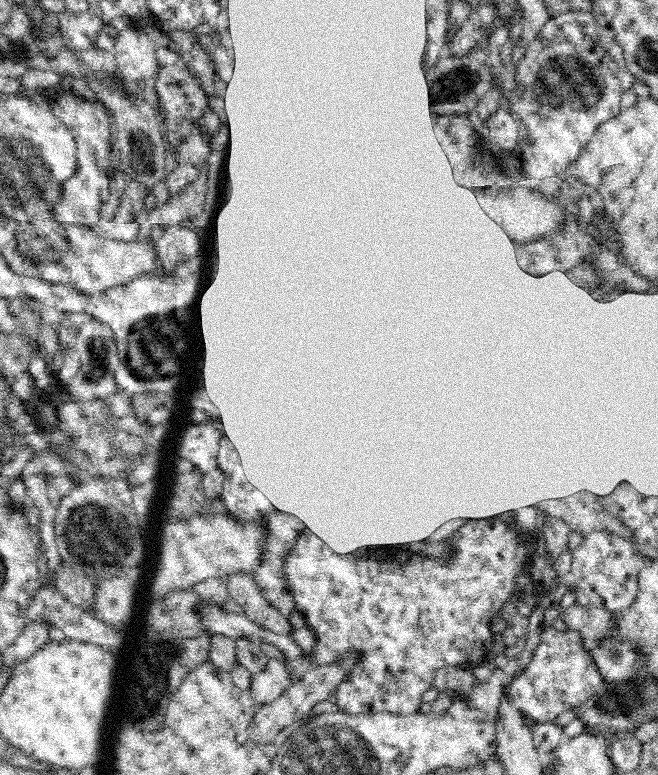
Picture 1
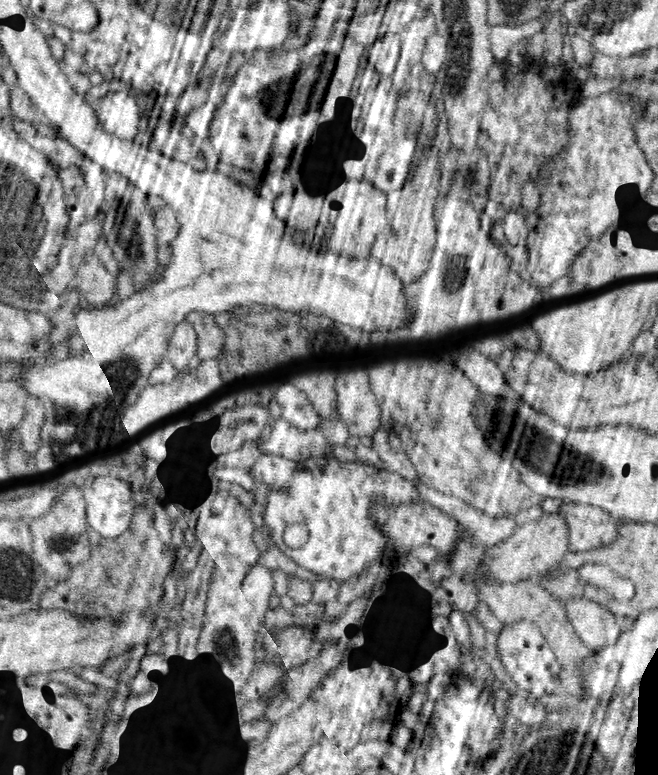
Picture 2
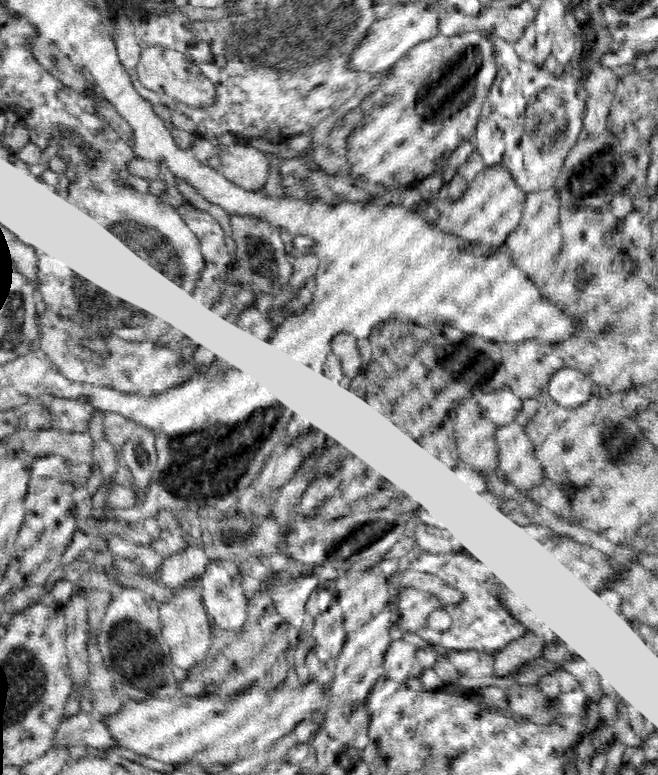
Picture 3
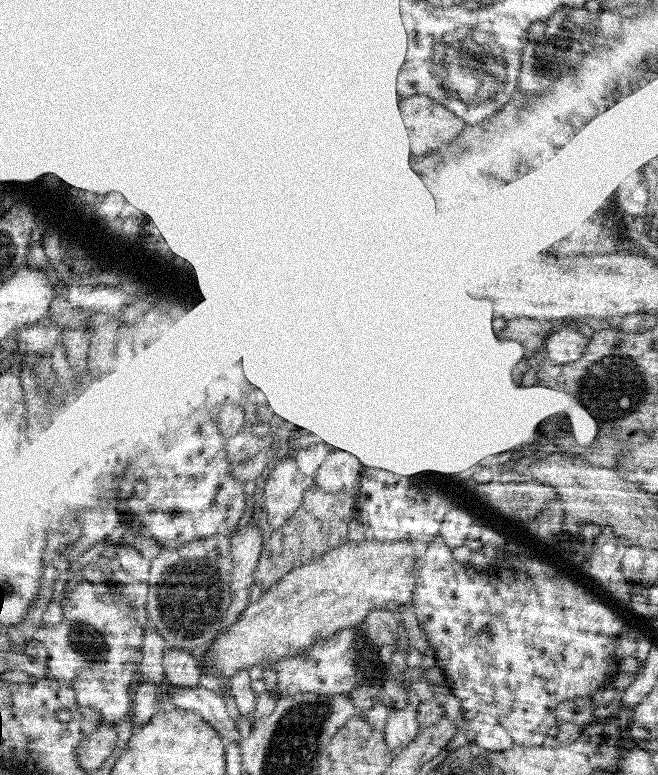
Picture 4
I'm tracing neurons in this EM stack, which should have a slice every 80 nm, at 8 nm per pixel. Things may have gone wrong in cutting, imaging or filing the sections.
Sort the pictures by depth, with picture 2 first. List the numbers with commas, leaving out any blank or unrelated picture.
2, 3, 1, 4

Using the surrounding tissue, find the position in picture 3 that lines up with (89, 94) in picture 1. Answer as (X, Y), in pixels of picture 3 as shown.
(202, 198)

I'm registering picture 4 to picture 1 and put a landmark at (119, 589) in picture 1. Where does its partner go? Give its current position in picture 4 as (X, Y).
(214, 648)

